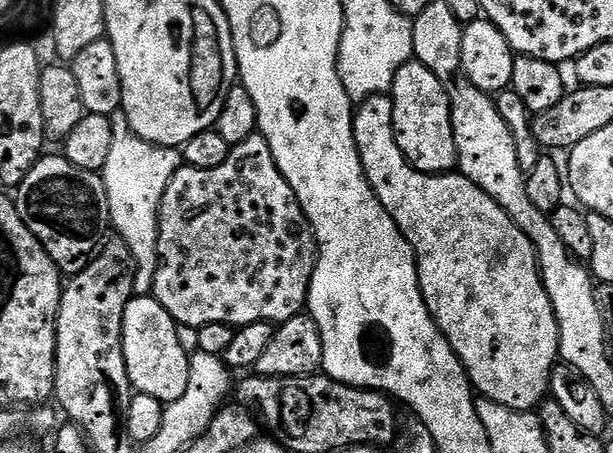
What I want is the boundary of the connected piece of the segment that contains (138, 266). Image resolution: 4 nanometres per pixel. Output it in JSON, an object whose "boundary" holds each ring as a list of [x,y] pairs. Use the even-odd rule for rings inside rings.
{"boundary":[[[123,111],[109,116],[112,125],[112,150],[100,172],[108,193],[110,227],[128,245],[134,262],[134,294],[150,295],[158,268],[158,210],[172,177],[183,164],[181,150],[144,141],[132,129]]]}

